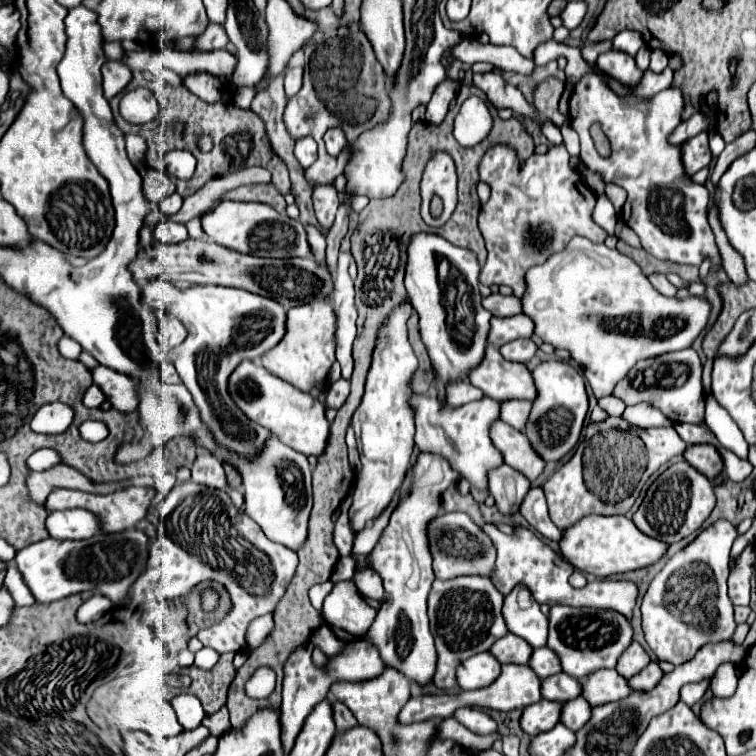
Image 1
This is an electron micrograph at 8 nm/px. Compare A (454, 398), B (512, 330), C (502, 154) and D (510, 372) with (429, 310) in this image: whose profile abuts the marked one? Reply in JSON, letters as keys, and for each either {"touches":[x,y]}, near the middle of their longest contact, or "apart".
{"A":{"touches":[449,381]},"B":{"touches":[488,329]},"C":{"touches":[478,275]},"D":{"touches":[478,362]}}

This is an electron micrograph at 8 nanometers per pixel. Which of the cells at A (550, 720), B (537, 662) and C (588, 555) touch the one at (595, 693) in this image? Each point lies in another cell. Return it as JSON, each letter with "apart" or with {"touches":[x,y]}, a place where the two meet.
{"A":"apart","B":"apart","C":"apart"}

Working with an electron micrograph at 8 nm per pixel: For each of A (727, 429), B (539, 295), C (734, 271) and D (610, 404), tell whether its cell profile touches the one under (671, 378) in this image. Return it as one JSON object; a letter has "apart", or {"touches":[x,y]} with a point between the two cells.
{"A":{"touches":[704,408]},"B":{"touches":[643,359]},"C":"apart","D":{"touches":[619,399]}}

